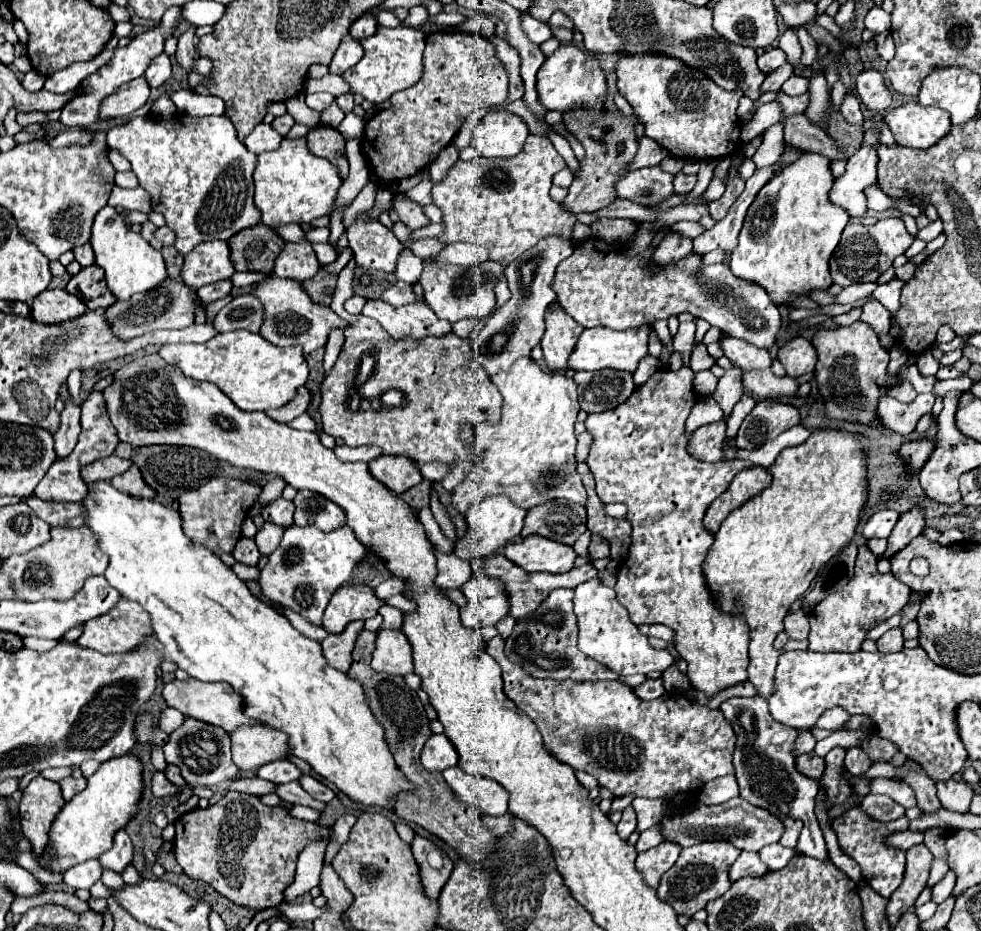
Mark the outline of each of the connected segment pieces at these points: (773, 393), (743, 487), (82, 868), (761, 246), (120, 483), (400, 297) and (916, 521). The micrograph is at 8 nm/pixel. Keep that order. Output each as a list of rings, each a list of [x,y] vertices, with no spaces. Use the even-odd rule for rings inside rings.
[[[769,368],[763,372],[747,372],[743,374],[745,388],[759,400],[763,398],[795,398],[799,384],[789,376],[775,376]]]
[[[753,466],[743,468],[729,488],[709,506],[705,514],[705,526],[709,532],[717,532],[721,522],[737,508],[741,508],[745,502],[749,502],[753,496],[761,494],[765,488],[771,486],[771,474],[765,466]]]
[[[87,860],[83,864],[77,864],[63,874],[67,886],[85,888],[85,890],[89,890],[99,878],[101,878],[101,864],[97,860]]]
[[[803,152],[757,192],[747,210],[729,266],[735,276],[763,286],[777,306],[791,294],[831,286],[829,258],[849,222],[849,212],[829,200],[833,182],[831,160],[817,152]]]
[[[131,466],[127,472],[115,476],[111,480],[111,484],[131,496],[143,496],[143,498],[155,498],[155,490],[151,486],[147,486],[147,482],[143,480],[139,468]]]
[[[397,282],[393,286],[389,286],[381,296],[381,300],[393,304],[393,306],[403,306],[403,304],[411,304],[411,302],[419,302],[417,296],[411,290],[411,284],[407,282]]]
[[[915,504],[911,506],[905,514],[899,516],[891,536],[889,536],[889,546],[885,550],[885,558],[891,558],[895,552],[899,552],[907,542],[911,542],[913,538],[917,538],[921,534],[921,530],[925,528],[925,508]]]

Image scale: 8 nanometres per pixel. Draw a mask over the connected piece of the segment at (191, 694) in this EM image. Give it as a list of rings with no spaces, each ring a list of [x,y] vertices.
[[[187,678],[187,680],[173,680],[169,684],[165,684],[163,690],[163,698],[167,702],[167,706],[177,708],[181,714],[203,720],[207,724],[215,724],[221,726],[225,732],[235,732],[239,726],[247,724],[247,726],[265,726],[261,720],[249,718],[245,714],[245,700],[241,694],[233,692],[231,684],[227,682],[201,682],[195,678]]]

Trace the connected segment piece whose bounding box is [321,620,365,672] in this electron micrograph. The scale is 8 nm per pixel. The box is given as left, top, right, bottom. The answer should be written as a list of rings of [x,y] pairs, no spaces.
[[[355,620],[351,624],[347,624],[347,628],[339,634],[329,634],[321,646],[323,646],[323,656],[327,660],[329,666],[347,672],[351,666],[351,652],[355,646],[355,640],[359,638],[359,634],[363,632],[365,624],[363,620]]]

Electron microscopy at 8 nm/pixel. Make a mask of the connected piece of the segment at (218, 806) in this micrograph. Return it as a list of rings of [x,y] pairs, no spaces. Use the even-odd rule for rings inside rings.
[[[227,792],[219,802],[209,808],[195,808],[175,822],[175,858],[185,874],[193,880],[203,880],[211,884],[221,896],[231,900],[237,906],[249,910],[263,910],[283,902],[283,890],[293,882],[297,856],[313,840],[331,840],[331,828],[315,822],[305,822],[293,818],[283,806],[265,806],[257,796],[243,792]]]

